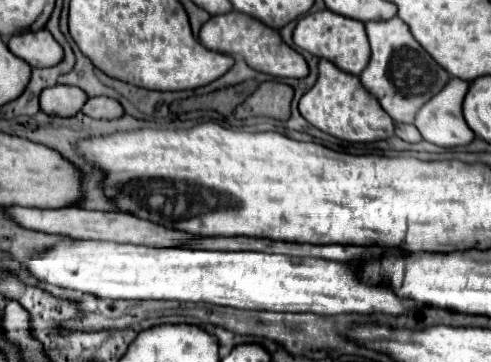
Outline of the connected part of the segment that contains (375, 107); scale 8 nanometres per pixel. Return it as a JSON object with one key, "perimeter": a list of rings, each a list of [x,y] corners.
{"perimeter":[[[322,59],[318,65],[318,81],[316,85],[306,91],[300,99],[300,113],[302,117],[318,127],[324,133],[330,133],[342,141],[352,143],[370,143],[380,139],[394,137],[394,121],[392,117],[380,107],[378,99],[370,95],[356,75],[344,73],[342,69],[334,67],[334,63]]]}

